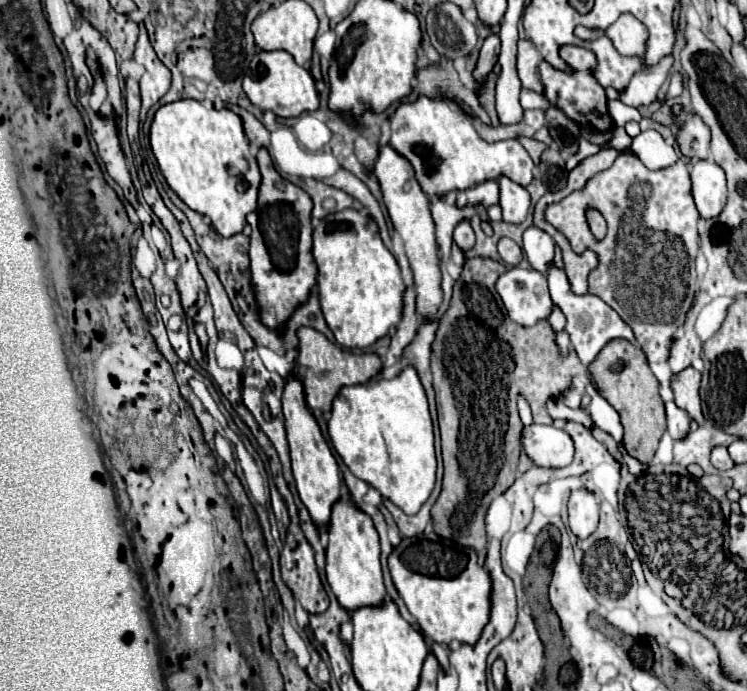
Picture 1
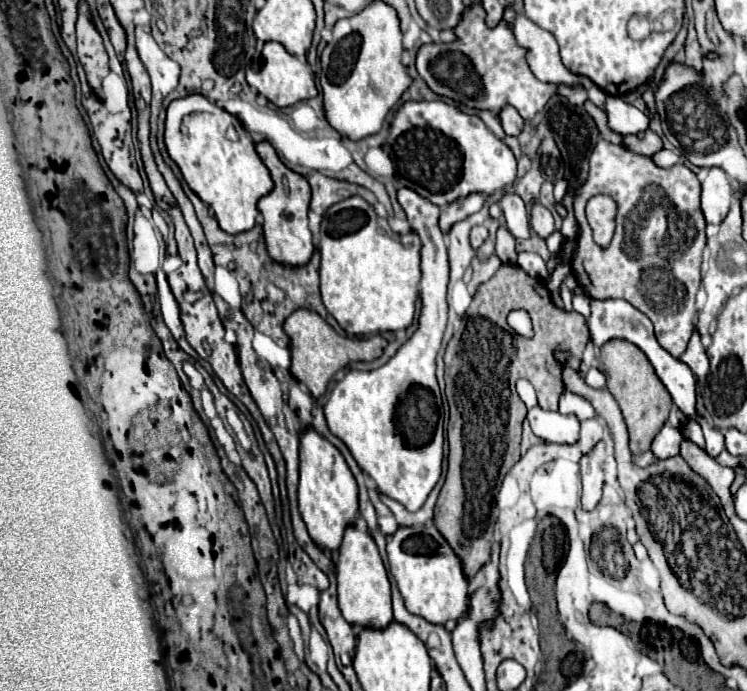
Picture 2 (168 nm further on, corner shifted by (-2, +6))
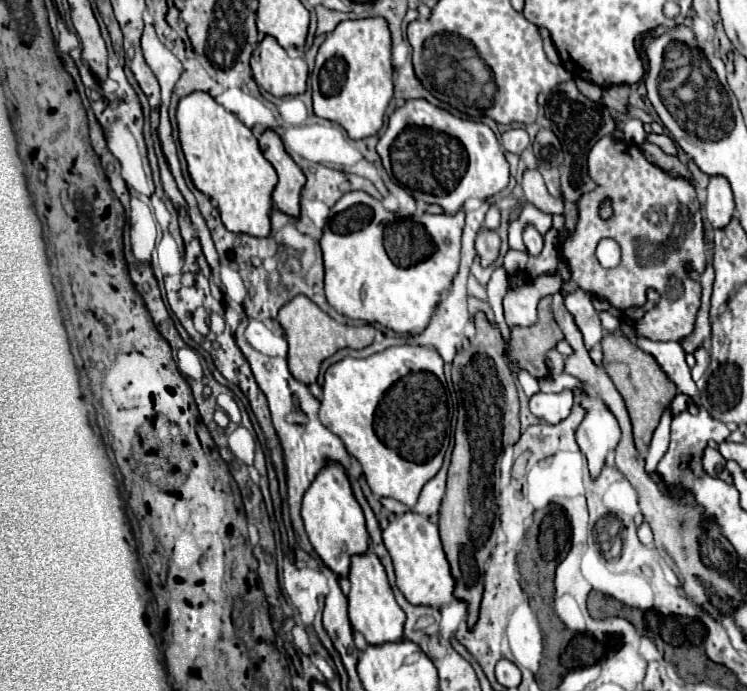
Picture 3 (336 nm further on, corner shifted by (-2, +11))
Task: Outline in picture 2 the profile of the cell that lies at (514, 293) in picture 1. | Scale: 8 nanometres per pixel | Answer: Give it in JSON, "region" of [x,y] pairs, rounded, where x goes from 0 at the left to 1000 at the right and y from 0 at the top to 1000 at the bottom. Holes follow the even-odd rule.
{"region":[[[695,366],[692,384],[708,395],[708,401],[730,404],[732,401],[732,381],[719,369],[719,366]]]}

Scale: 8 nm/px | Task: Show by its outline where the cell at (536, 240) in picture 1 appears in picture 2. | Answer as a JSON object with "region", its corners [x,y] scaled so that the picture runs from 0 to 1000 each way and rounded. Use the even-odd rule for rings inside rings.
{"region":[[[719,294],[714,300],[714,305],[711,305],[711,331],[724,346],[732,346],[743,334],[743,329],[740,329],[740,308],[735,302],[730,302],[724,294]]]}

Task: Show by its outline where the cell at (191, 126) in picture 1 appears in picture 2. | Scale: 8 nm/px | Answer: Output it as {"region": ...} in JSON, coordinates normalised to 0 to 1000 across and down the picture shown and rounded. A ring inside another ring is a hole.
{"region":[[[272,137],[234,143],[224,155],[221,213],[256,276],[288,305],[293,329],[301,337],[323,337],[341,329],[347,311],[344,291],[365,274],[365,259],[315,166]]]}

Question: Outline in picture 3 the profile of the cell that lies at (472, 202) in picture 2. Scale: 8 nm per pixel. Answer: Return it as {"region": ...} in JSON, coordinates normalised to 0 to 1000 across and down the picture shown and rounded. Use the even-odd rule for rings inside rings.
{"region":[[[465,278],[446,301],[443,301],[443,315],[435,327],[435,336],[432,336],[432,344],[428,346],[427,353],[430,362],[432,362],[432,376],[435,376],[435,425],[438,425],[438,437],[459,457],[465,460],[473,460],[473,463],[489,463],[489,466],[507,466],[510,472],[515,475],[523,475],[529,480],[566,480],[582,452],[582,446],[588,443],[590,437],[590,428],[604,417],[604,408],[606,402],[612,399],[614,394],[614,362],[617,362],[617,336],[620,336],[620,327],[622,327],[622,307],[614,304],[609,313],[604,310],[569,310],[569,321],[566,321],[566,313],[564,313],[564,336],[566,336],[566,350],[564,353],[515,353],[513,359],[513,321],[518,321],[518,313],[521,307],[513,301],[513,295],[507,289],[502,289],[499,284],[494,284],[491,278]],[[561,356],[566,356],[561,362]],[[515,362],[521,370],[515,370]],[[566,365],[566,376],[558,376],[558,382],[553,382],[556,373],[561,373],[561,368]],[[523,376],[526,379],[523,379]],[[553,382],[553,388],[531,388],[531,385],[548,385]]]}

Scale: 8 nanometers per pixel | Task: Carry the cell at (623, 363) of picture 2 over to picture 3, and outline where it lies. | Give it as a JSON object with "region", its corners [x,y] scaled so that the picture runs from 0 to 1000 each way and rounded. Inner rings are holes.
{"region":[[[815,483],[805,492],[807,501],[807,533],[818,544],[821,556],[826,559],[829,570],[834,573],[845,611],[847,611],[847,631],[850,631],[850,645],[858,657],[866,654],[869,640],[874,634],[874,625],[885,608],[888,593],[898,585],[898,579],[906,570],[904,556],[885,538],[885,530],[874,515],[866,509],[858,509],[853,501],[847,501],[834,483]]]}

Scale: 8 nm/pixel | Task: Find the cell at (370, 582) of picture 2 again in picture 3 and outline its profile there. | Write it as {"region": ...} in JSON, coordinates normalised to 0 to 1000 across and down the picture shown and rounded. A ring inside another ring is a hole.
{"region":[[[494,799],[486,805],[473,805],[470,810],[470,828],[467,828],[467,894],[473,912],[483,915],[486,923],[505,935],[518,929],[534,929],[539,926],[539,903],[542,903],[542,886],[531,877],[526,854],[521,848],[518,831],[507,808]]]}

